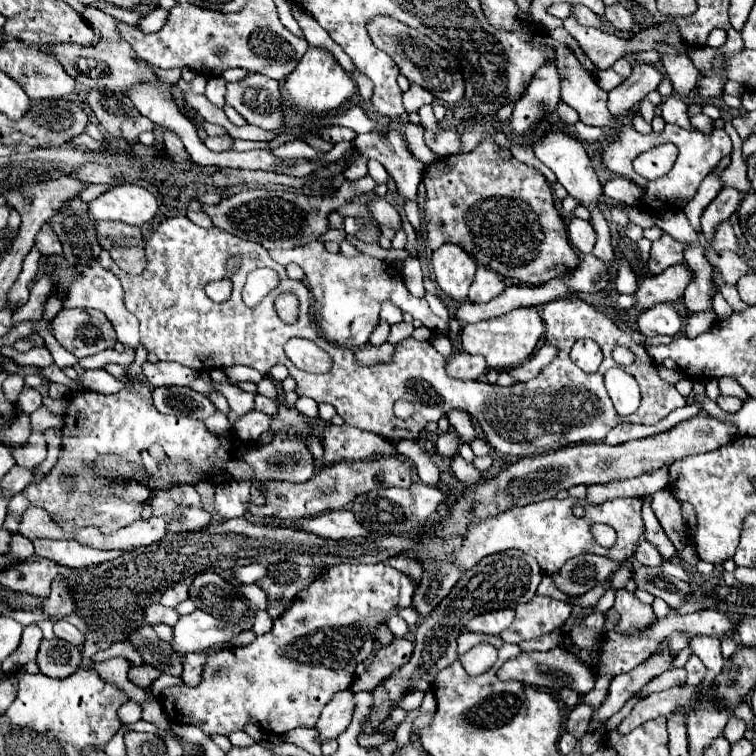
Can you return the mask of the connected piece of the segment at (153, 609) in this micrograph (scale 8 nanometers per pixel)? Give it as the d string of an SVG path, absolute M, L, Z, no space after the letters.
M153 603L145 609L145 621L147 623L165 623L165 625L175 625L175 621L179 619L179 613L175 609L169 609L169 607L163 607L161 603Z

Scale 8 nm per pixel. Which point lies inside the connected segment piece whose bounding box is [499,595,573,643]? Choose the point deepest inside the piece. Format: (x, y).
(541, 615)

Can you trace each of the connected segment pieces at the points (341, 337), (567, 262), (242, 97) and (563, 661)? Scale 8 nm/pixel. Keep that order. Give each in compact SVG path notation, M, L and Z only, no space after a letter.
M313 241L285 253L289 255L289 261L297 263L305 271L307 287L315 299L315 323L321 337L333 345L361 349L365 343L369 343L371 333L379 325L379 311L385 301L391 301L405 313L411 313L413 319L419 319L433 333L449 333L449 325L431 313L427 301L413 297L407 291L399 271L377 257L367 253L357 253L355 257L329 253L321 241Z
M491 139L481 141L467 155L437 159L425 167L423 183L427 189L425 223L431 249L457 243L479 265L531 285L541 285L579 265L545 177L517 159L503 161Z
M251 73L241 81L227 83L225 103L247 123L261 129L277 129L283 125L279 83L265 75Z
M555 647L551 651L545 651L545 653L539 653L539 651L533 651L533 653L521 653L519 657L515 659L509 659L501 665L501 669L497 671L499 679L501 681L509 681L509 679L515 679L515 681L521 681L525 685L533 685L533 687L541 687L541 689L549 689L553 693L561 691L563 687L569 687L573 691L577 691L579 695L585 695L593 689L595 685L595 673L583 663L583 661L577 661L577 657L573 657L573 653L569 653L567 649L563 647Z

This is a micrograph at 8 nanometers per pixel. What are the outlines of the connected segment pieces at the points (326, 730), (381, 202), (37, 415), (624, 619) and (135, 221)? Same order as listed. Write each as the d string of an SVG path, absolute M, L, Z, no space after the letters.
M339 691L329 705L325 705L319 721L317 721L317 731L319 731L319 741L335 739L339 737L351 723L355 711L355 699L353 691Z
M375 197L375 199L369 201L369 205L371 205L371 211L373 211L379 225L387 225L387 227L391 227L395 231L401 227L401 217L387 199Z
M41 405L35 413L31 413L31 425L33 431L45 431L45 429L61 429L63 419L57 417L55 413L51 413L45 405Z
M627 589L617 591L613 609L619 613L619 621L615 623L617 633L635 633L641 629L649 629L649 625L653 625L657 619L651 605L641 603Z
M123 183L117 187L111 187L103 195L99 195L89 205L89 215L93 221L109 219L109 221L121 221L129 225L143 225L149 223L159 209L159 203L153 193L139 185Z

